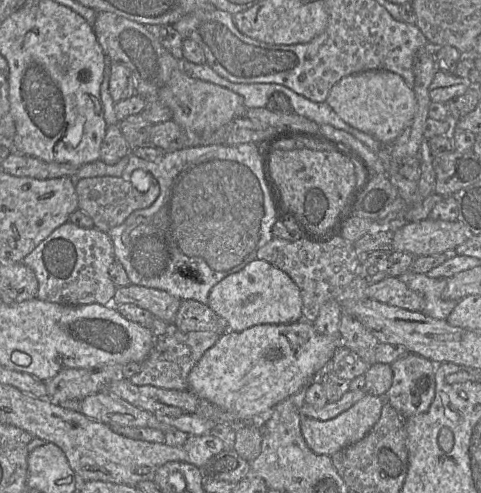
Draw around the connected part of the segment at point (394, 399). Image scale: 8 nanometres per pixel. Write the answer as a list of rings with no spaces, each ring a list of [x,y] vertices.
[[[409,353],[390,366],[393,382],[386,393],[390,405],[403,419],[426,413],[435,398],[436,364],[420,355]]]

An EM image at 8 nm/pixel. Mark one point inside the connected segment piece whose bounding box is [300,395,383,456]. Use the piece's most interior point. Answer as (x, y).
(328, 437)

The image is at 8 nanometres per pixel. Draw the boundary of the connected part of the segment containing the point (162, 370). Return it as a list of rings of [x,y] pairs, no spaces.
[[[172,323],[161,325],[155,334],[151,352],[142,362],[141,371],[128,380],[137,386],[151,385],[170,390],[189,390],[188,375],[191,369],[220,336],[209,331],[182,332]]]

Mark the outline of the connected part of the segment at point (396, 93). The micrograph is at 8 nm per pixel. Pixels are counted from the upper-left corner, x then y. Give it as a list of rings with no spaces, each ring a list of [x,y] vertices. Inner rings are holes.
[[[368,70],[341,78],[330,89],[325,102],[350,126],[366,133],[382,144],[391,144],[413,119],[416,111],[414,91],[396,73],[385,70]]]

